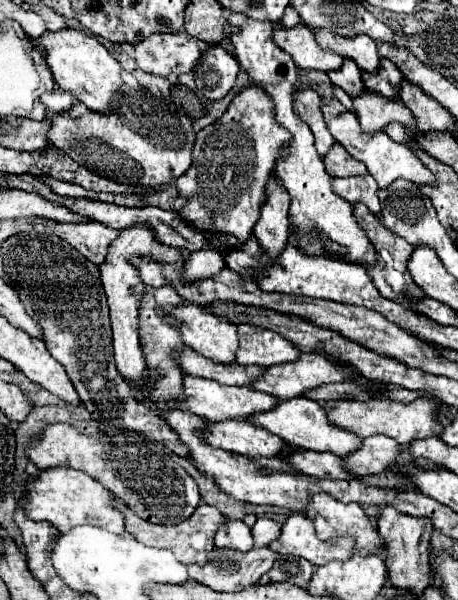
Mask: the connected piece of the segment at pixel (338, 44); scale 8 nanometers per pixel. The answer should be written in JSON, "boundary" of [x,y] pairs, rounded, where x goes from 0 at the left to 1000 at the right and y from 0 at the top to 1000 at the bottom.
{"boundary":[[[683,53],[688,67],[701,80],[727,83],[740,93],[766,97],[779,103],[779,110],[797,120],[819,120],[828,113],[828,90],[823,90],[823,73],[806,60],[731,60],[727,53]]]}

